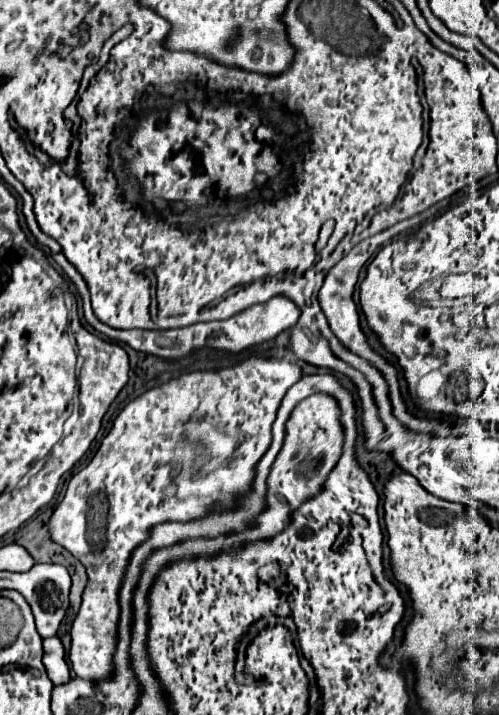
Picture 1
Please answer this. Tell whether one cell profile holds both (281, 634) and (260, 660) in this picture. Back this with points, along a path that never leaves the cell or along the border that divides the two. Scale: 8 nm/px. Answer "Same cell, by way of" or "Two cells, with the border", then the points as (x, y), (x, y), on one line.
Same cell, by way of (273, 648)

